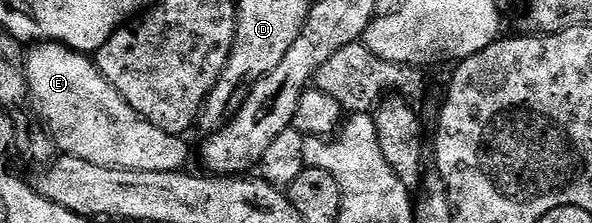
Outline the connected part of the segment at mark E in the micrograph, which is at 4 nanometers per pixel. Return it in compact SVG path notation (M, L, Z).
M40 42L27 49L25 70L29 80L29 94L35 115L51 136L57 149L63 155L82 158L82 162L94 162L94 166L142 170L143 172L178 172L189 167L188 148L179 136L172 136L166 130L158 130L140 117L122 98L114 86L100 73L91 55L76 52L65 44Z

